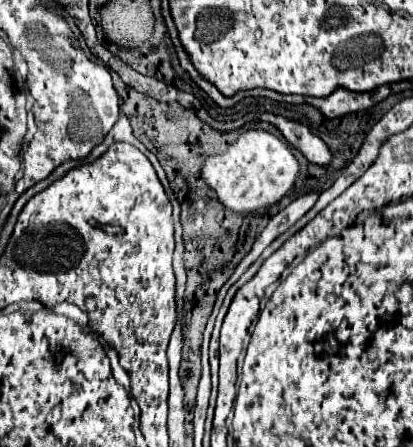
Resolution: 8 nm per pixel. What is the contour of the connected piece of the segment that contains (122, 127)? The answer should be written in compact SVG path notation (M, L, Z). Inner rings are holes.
M120 115L120 119L118 119L118 123L112 127L112 131L108 133L114 141L124 141L124 143L132 143L134 147L138 147L140 145L140 141L132 135L130 137L130 123L128 123L128 119L124 117L124 115Z

